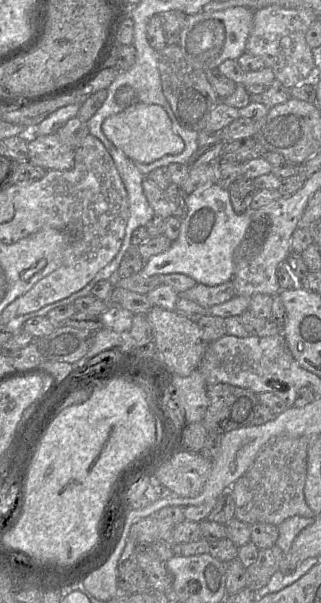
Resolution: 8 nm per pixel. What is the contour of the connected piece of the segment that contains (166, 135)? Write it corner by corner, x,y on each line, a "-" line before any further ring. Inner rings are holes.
132,104
107,117
101,128
107,139
133,162
148,164
166,155
178,155
184,150
184,142
174,133
168,114
156,104

